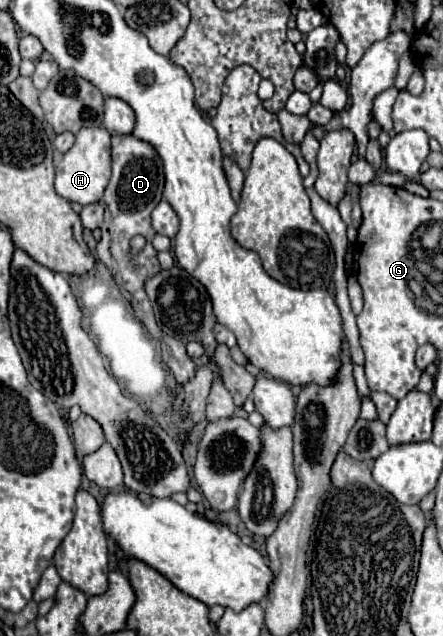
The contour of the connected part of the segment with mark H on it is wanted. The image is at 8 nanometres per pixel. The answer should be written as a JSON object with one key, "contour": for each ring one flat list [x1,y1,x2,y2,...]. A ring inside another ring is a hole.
{"contour":[[82,127,76,133,74,147,64,153,56,169,56,193,66,201,78,201,80,205,100,201,106,183,110,179,110,133,104,127]]}

